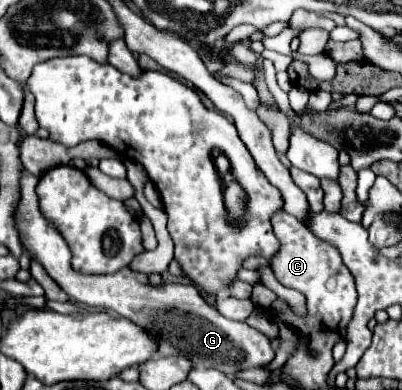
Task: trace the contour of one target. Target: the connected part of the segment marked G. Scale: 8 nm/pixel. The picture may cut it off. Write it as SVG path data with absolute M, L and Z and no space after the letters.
M20 168L20 202L16 206L16 228L20 234L20 242L22 246L32 254L32 258L36 262L40 262L44 266L44 270L48 272L50 278L54 278L58 282L58 286L64 288L64 292L78 304L86 304L86 306L94 306L94 308L104 308L104 310L114 310L116 314L120 314L122 318L132 320L134 324L138 324L140 328L144 328L158 344L156 354L160 356L184 356L188 360L192 360L194 366L200 368L216 368L224 374L234 374L238 370L246 370L246 368L260 368L264 364L268 364L274 358L274 350L272 344L268 340L266 334L258 332L256 328L250 328L246 322L236 322L230 320L226 316L222 316L218 312L216 306L208 304L200 290L194 284L160 284L160 286L152 286L148 280L148 274L140 274L136 270L132 270L130 266L114 272L114 274L102 274L102 276L86 276L80 274L72 268L70 264L70 250L68 244L64 242L62 234L56 230L56 226L40 212L40 204L38 204L38 194L36 194L36 186L38 186L38 178L34 178L32 174L28 174L28 170Z

